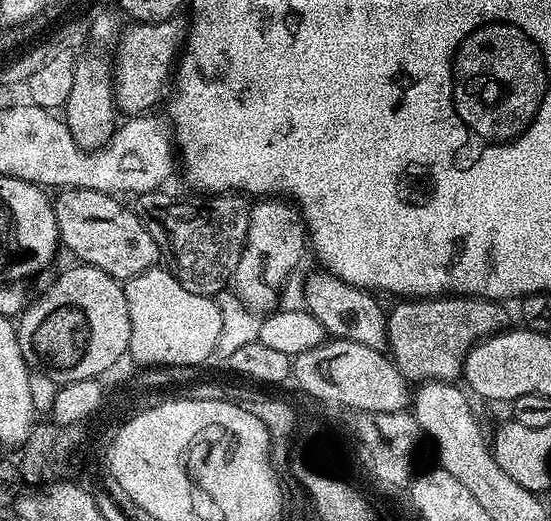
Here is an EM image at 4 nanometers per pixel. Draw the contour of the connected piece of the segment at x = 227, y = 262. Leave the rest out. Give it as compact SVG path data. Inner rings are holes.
M166 191L139 193L133 212L158 244L159 258L181 285L196 295L217 298L233 282L248 239L251 202L235 192L169 197Z

